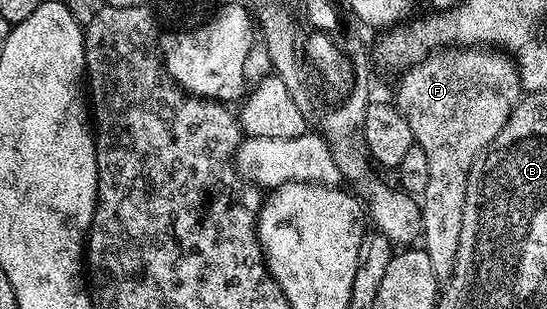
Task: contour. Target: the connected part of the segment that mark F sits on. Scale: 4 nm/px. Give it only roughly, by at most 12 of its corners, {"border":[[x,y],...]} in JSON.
{"border":[[442,47],[393,104],[428,155],[420,245],[445,283],[472,163],[524,96],[497,47]]}

